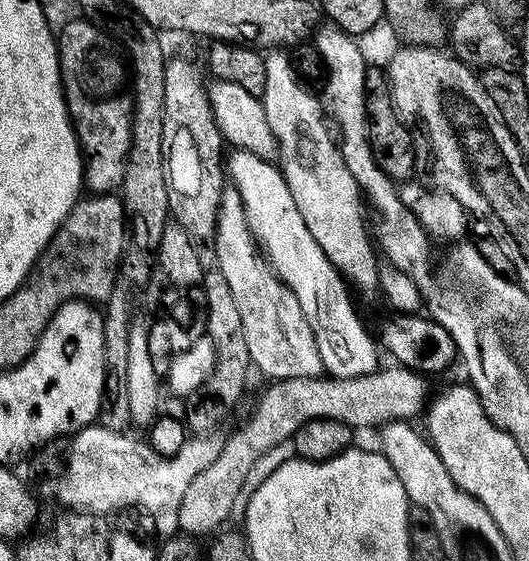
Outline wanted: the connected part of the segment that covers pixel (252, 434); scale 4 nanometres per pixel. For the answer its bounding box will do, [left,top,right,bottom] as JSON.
[177,366,429,535]

